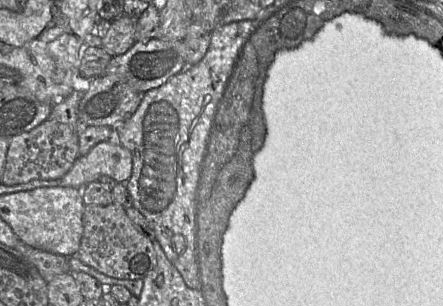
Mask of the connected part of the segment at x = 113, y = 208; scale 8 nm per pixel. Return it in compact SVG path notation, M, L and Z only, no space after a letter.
M118 204L85 205L83 234L76 256L82 263L117 279L142 279L155 268L156 255L151 241L139 233Z

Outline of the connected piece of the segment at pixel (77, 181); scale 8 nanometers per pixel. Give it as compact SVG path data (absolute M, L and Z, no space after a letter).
M100 142L83 156L79 156L70 170L60 179L60 186L82 189L85 185L98 181L100 176L109 176L117 183L126 184L132 174L132 155L118 143Z

